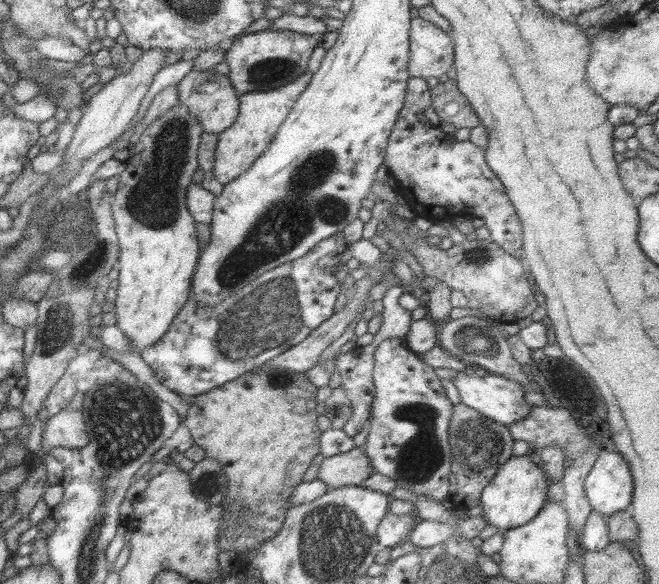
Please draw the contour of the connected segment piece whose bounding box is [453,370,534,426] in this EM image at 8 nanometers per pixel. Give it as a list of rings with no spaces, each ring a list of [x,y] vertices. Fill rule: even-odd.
[[[470,370],[460,371],[453,379],[453,383],[459,390],[462,403],[481,412],[485,417],[506,426],[528,416],[529,410],[534,407],[524,401],[526,390],[523,389],[523,386],[502,376],[488,375],[480,377],[472,374]]]

